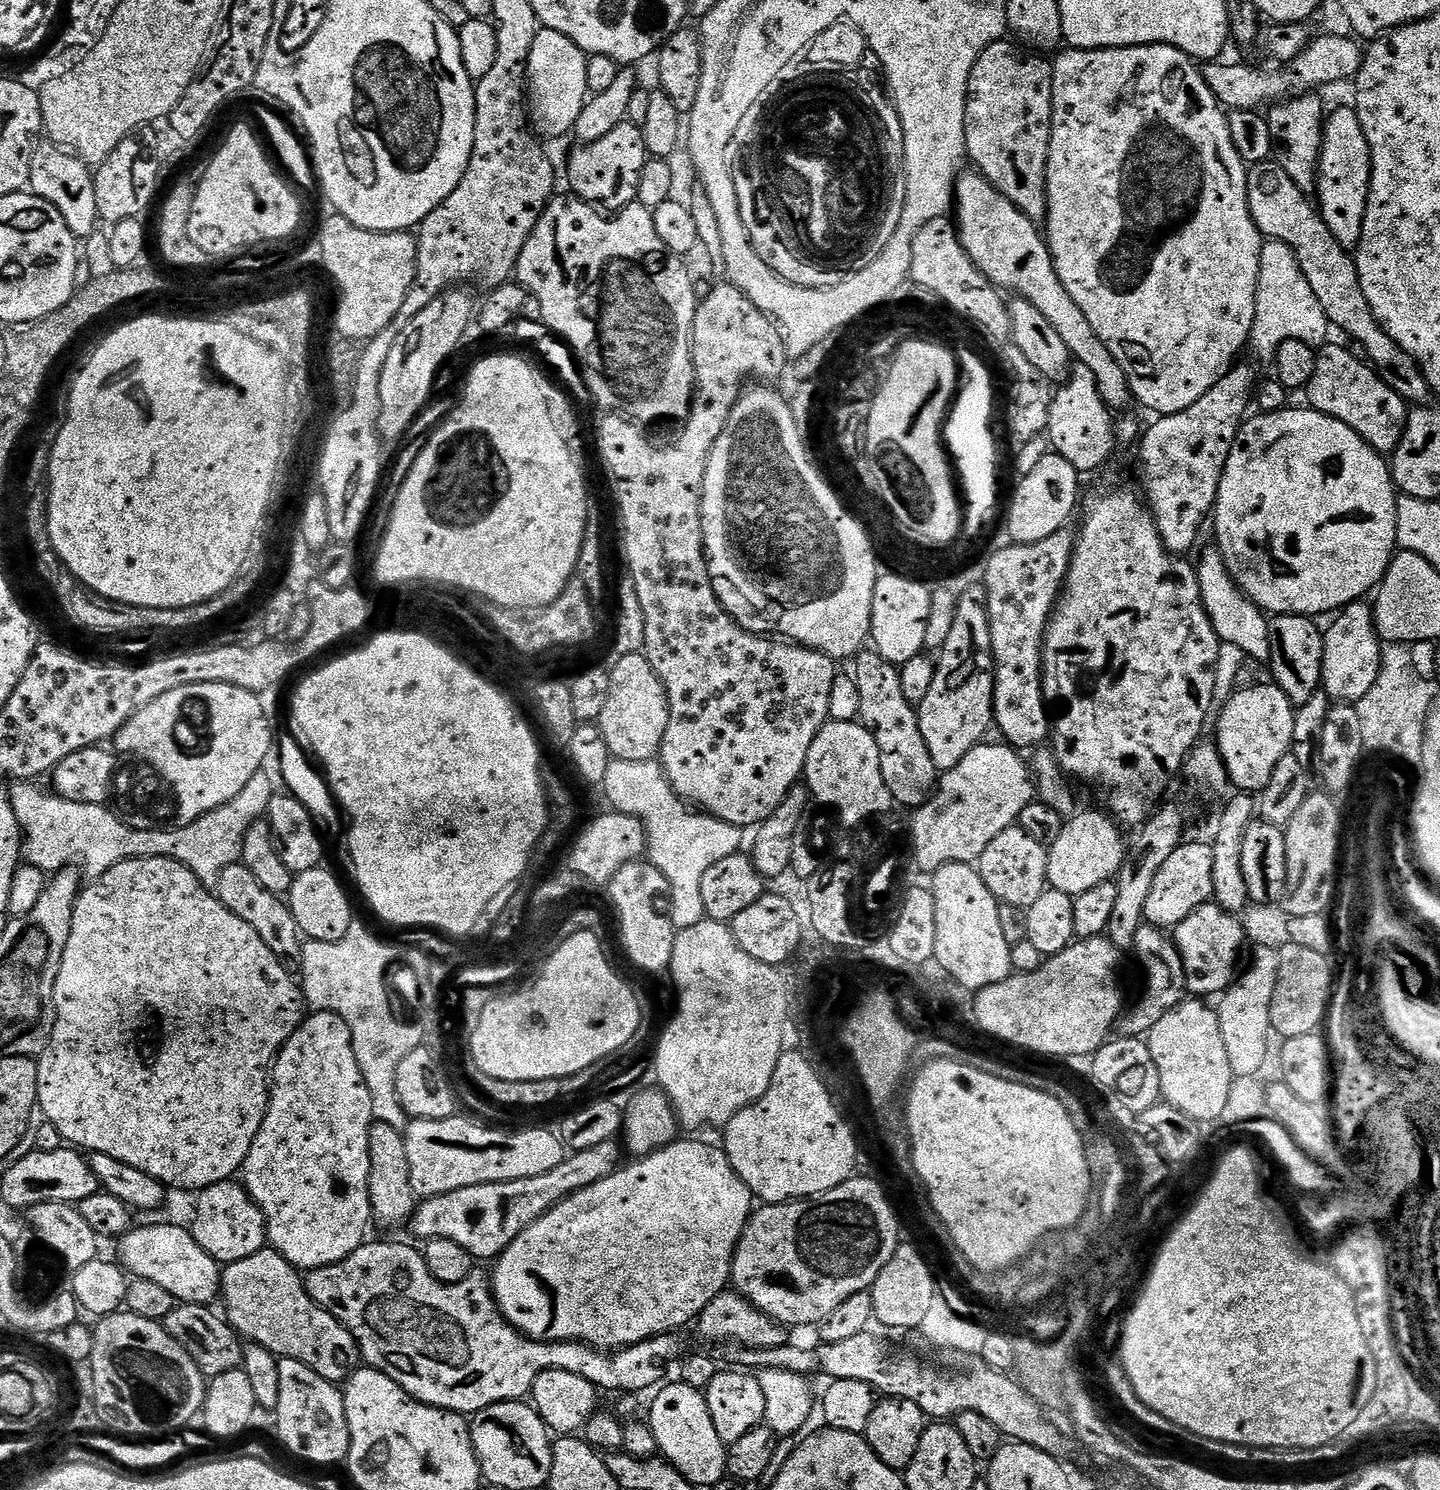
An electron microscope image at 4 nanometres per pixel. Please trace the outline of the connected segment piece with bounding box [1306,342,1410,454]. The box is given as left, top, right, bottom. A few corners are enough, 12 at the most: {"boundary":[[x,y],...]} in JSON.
{"boundary":[[1342,345],[1316,353],[1315,412],[1395,452],[1409,405]]}

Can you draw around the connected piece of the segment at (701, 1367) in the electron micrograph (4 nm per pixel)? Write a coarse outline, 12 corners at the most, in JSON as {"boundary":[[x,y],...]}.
{"boundary":[[683,1357],[679,1379],[703,1389],[724,1445],[765,1423],[751,1371],[716,1376],[710,1357]]}

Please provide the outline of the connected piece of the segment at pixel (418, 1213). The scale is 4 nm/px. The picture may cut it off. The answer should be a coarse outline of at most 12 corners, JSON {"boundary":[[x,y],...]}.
{"boundary":[[619,1139],[534,1178],[421,1199],[410,1229],[492,1262],[625,1160]]}

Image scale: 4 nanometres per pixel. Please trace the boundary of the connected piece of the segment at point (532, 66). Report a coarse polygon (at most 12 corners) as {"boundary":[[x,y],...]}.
{"boundary":[[541,27],[530,46],[526,111],[537,137],[575,129],[588,56]]}

